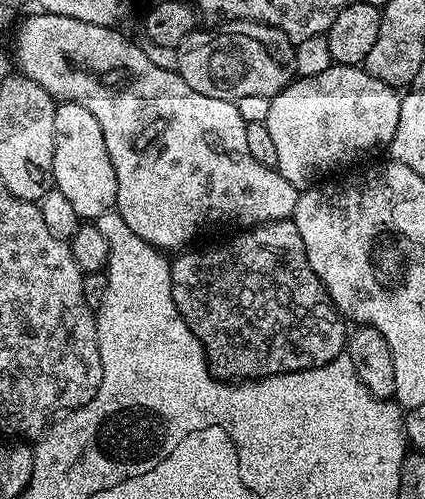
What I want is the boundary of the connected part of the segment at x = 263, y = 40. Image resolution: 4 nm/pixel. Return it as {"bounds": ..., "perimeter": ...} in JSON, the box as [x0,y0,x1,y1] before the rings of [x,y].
{"bounds":[176,22,291,102],"perimeter":[[[223,22],[206,28],[210,30],[202,29],[194,29],[176,51],[176,72],[200,96],[229,102],[237,102],[240,96],[273,98],[291,81],[288,46],[282,31],[275,26],[265,26],[263,22]]]}

